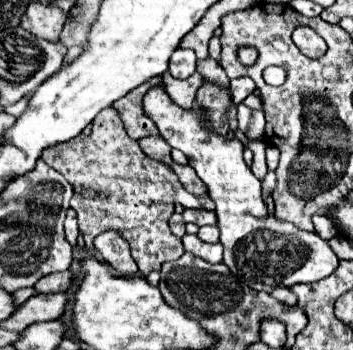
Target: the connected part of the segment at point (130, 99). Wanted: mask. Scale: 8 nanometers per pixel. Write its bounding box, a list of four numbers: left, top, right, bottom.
[115,78,161,140]

